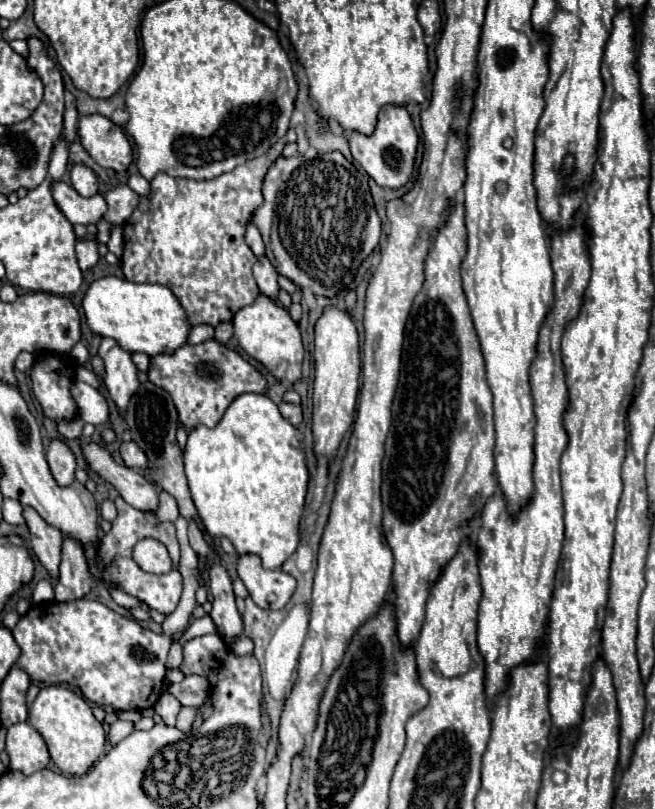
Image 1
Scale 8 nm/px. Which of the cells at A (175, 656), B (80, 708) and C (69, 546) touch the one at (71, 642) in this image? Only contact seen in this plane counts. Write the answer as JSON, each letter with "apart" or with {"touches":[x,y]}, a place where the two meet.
{"A":{"touches":[167,653]},"B":{"touches":[69,687]},"C":{"touches":[69,601]}}

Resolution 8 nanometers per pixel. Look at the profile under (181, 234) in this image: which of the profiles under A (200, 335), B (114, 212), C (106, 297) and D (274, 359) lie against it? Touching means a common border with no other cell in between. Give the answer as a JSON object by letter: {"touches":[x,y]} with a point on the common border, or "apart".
{"A":{"touches":[204,322]},"B":{"touches":[132,212]},"C":{"touches":[168,289]},"D":{"touches":[245,305]}}

